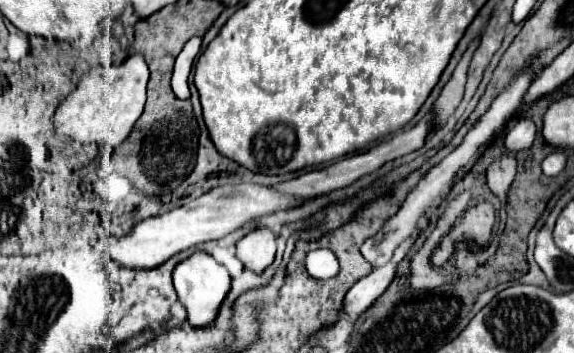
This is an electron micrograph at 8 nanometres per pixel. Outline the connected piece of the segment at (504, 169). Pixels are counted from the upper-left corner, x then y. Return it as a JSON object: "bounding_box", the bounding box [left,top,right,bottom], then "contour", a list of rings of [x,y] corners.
{"bounding_box":[486,156,515,204],"contour":[[[501,156],[499,160],[494,160],[486,170],[486,184],[489,190],[505,204],[507,190],[515,178],[515,158],[513,156]]]}

